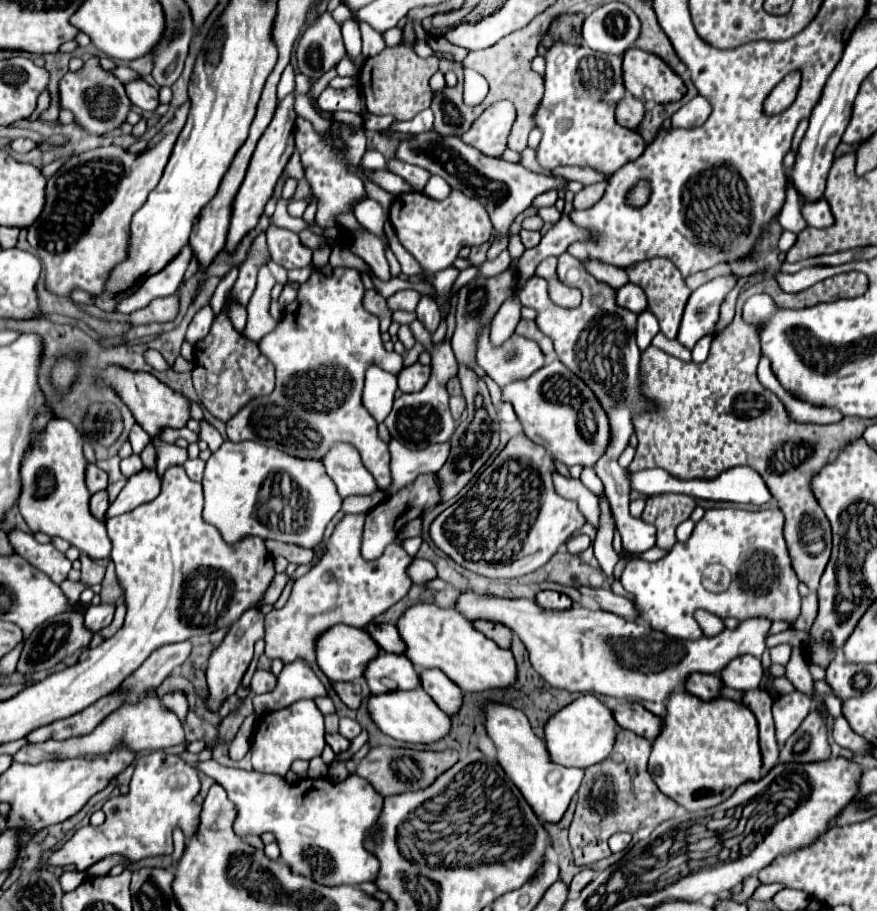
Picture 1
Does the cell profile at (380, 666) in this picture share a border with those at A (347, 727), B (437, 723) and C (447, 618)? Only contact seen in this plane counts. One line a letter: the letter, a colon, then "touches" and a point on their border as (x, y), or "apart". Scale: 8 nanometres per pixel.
A: apart
B: touches (408, 689)
C: touches (411, 662)

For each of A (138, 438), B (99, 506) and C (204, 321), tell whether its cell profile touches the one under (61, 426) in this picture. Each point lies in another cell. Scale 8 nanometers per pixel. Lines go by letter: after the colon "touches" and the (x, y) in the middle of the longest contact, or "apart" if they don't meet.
A: apart
B: touches (92, 513)
C: apart

